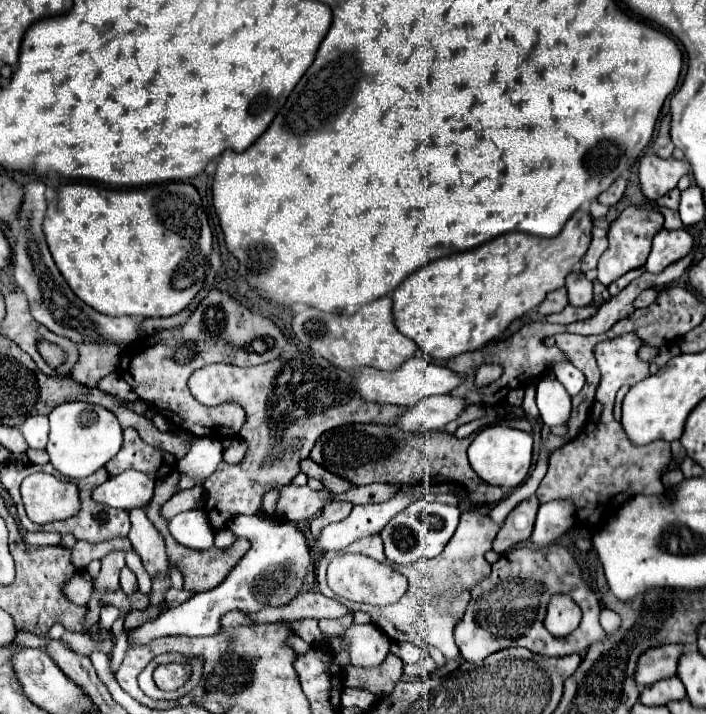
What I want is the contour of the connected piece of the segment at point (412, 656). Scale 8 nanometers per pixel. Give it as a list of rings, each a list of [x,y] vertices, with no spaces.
[[[392,642],[392,652],[396,654],[396,656],[400,656],[404,662],[418,662],[418,650],[420,652],[424,652],[422,648],[418,648],[418,646],[414,646],[414,644],[406,644],[406,642]]]

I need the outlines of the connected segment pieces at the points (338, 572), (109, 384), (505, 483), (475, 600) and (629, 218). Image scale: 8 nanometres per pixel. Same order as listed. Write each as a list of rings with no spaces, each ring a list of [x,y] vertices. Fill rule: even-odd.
[[[346,553],[335,557],[328,566],[328,586],[342,598],[374,604],[374,606],[386,606],[398,600],[398,596],[406,590],[406,578],[400,572],[394,572],[392,566],[376,562],[374,558],[362,556],[362,554]]]
[[[116,372],[104,376],[104,378],[98,382],[96,388],[100,388],[102,392],[110,392],[110,394],[114,394],[114,396],[126,398],[126,400],[130,400],[130,402],[136,402],[136,400],[138,400],[138,396],[134,396],[134,390],[132,390],[130,386],[126,386],[126,382],[124,382]]]
[[[488,426],[470,444],[468,460],[484,482],[490,482],[492,486],[502,486],[504,490],[514,490],[528,476],[532,464],[532,436],[508,426]]]
[[[516,546],[514,550],[502,554],[496,564],[492,564],[492,572],[486,580],[474,586],[466,614],[462,616],[462,622],[458,622],[458,628],[454,628],[454,638],[462,658],[468,662],[482,662],[486,656],[502,648],[528,648],[530,652],[542,656],[568,656],[572,652],[580,654],[592,642],[598,642],[606,636],[598,622],[598,614],[598,596],[582,578],[580,566],[566,546]],[[558,592],[572,596],[582,608],[580,626],[564,638],[556,638],[544,628],[548,602]]]
[[[628,206],[612,224],[608,230],[608,240],[610,246],[608,250],[602,254],[600,262],[598,262],[598,280],[608,286],[612,284],[616,278],[620,278],[622,274],[634,270],[634,268],[642,268],[646,264],[646,258],[650,254],[650,246],[652,246],[652,236],[656,232],[662,230],[664,218],[660,212],[656,210],[644,210],[644,208],[636,208],[636,206]]]

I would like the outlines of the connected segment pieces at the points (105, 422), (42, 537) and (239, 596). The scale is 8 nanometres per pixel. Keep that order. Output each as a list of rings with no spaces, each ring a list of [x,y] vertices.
[[[66,402],[50,412],[50,440],[46,452],[50,454],[50,464],[66,478],[86,478],[98,468],[112,460],[122,444],[122,428],[116,416],[96,404],[88,402]]]
[[[26,532],[24,540],[32,546],[52,546],[52,544],[60,544],[60,534],[52,534],[52,532]]]
[[[236,516],[228,522],[228,528],[236,536],[244,536],[252,542],[248,554],[230,570],[226,580],[218,584],[214,590],[194,594],[188,602],[164,610],[156,620],[142,624],[132,630],[128,636],[130,644],[146,644],[160,636],[184,634],[184,636],[210,636],[220,628],[220,616],[230,610],[256,612],[260,606],[282,606],[288,604],[298,588],[302,586],[306,566],[310,564],[310,546],[306,536],[298,530],[294,522],[272,522],[268,518],[254,516]]]

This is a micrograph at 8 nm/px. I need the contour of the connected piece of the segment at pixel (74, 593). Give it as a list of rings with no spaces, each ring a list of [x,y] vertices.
[[[78,570],[74,574],[74,578],[66,584],[64,594],[68,596],[70,602],[74,602],[78,606],[86,606],[88,600],[90,600],[90,594],[92,594],[92,578],[90,578],[90,574],[86,570]]]

